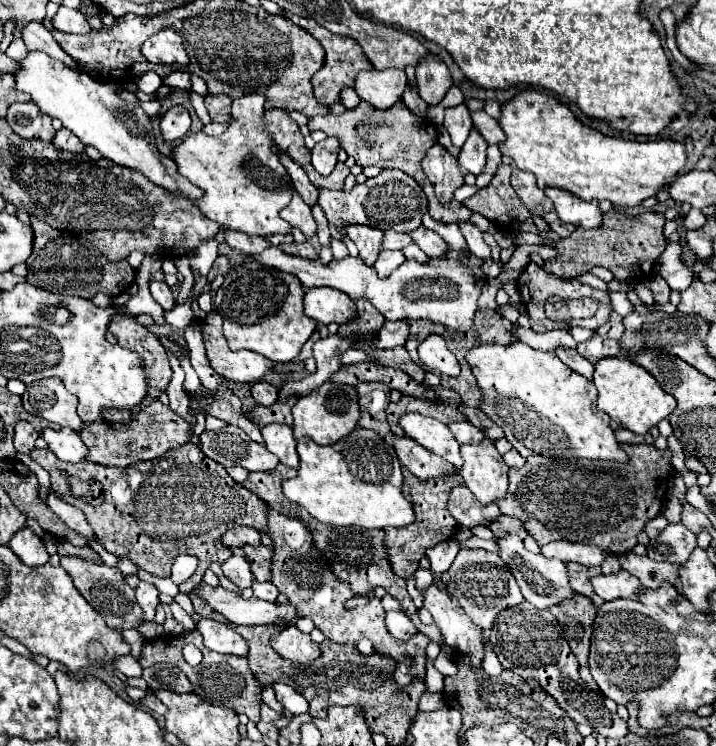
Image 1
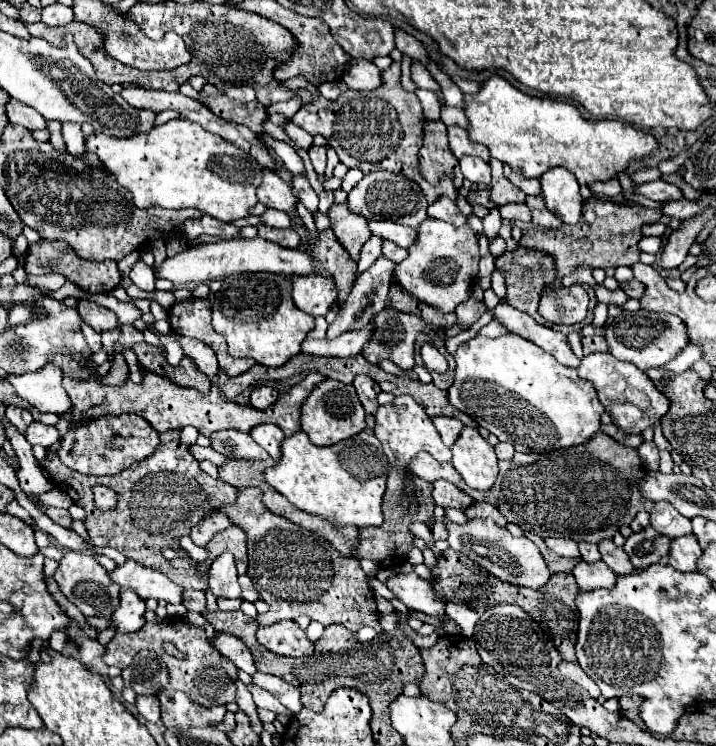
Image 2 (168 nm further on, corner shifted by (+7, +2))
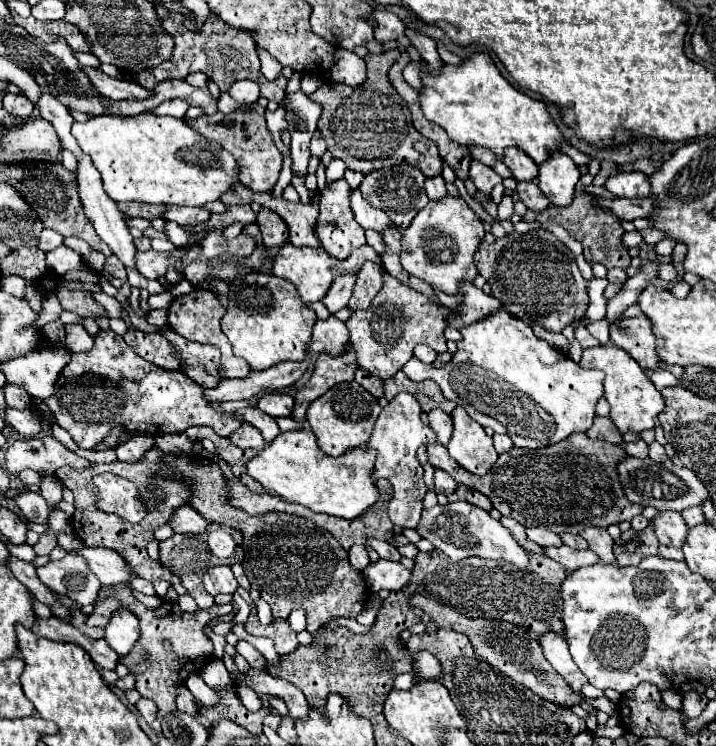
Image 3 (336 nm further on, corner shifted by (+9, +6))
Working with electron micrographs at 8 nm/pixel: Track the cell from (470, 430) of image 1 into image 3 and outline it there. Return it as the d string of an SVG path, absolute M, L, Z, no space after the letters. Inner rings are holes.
M430 410L428 412L428 424L434 428L438 436L438 444L448 444L452 436L452 418L444 410Z

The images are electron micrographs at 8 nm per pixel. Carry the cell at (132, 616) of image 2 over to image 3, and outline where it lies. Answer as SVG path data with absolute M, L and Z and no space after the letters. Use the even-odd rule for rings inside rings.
M120 606L112 614L110 622L106 624L106 636L104 636L104 640L118 654L128 654L130 648L134 646L134 642L138 640L138 636L140 636L140 630L138 630L138 618L136 618L136 614L132 614L130 610L126 610L126 606Z

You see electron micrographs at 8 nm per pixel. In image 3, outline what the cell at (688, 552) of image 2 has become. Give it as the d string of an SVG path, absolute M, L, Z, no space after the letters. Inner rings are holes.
M660 512L652 528L660 540L660 556L682 562L684 560L682 546L688 536L688 526L684 518L676 512Z

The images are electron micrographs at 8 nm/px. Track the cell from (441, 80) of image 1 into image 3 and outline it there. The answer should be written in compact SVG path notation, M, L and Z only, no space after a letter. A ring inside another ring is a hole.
M374 10L372 12L372 18L374 18L374 26L376 26L376 32L374 32L374 38L378 42L388 42L388 40L398 40L400 36L404 36L406 32L406 24L392 12L386 12L386 10Z

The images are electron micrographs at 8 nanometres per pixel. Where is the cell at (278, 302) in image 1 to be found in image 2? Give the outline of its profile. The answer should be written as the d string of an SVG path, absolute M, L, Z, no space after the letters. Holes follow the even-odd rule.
M256 272L256 274L234 274L224 278L222 290L212 296L212 326L218 334L222 334L228 342L230 356L236 358L254 358L262 366L278 368L286 364L290 358L300 354L300 344L306 334L314 328L314 316L296 308L292 300L292 282L282 274Z

